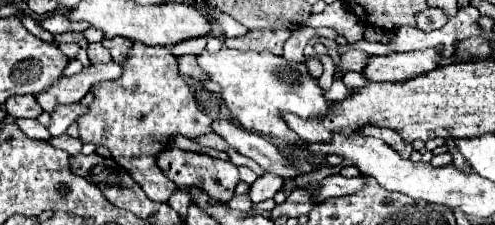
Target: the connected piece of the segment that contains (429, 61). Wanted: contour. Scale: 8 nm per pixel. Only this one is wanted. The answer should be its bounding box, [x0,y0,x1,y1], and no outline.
[361,50,443,82]

